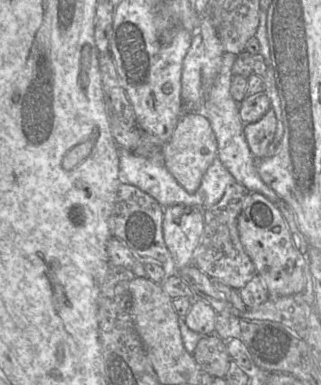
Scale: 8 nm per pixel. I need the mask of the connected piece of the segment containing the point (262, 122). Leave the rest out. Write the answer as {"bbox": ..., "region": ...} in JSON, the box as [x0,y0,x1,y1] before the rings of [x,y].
{"bbox":[244,109,277,158],"region":[[[270,109],[259,121],[246,123],[244,135],[253,156],[258,158],[267,157],[269,144],[277,129],[277,119],[274,110]]]}

